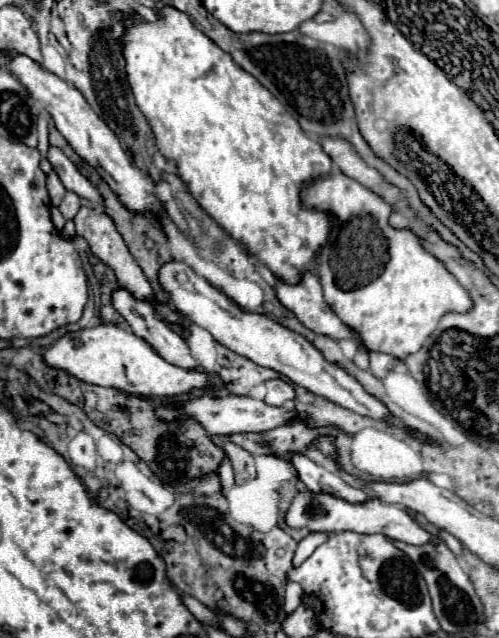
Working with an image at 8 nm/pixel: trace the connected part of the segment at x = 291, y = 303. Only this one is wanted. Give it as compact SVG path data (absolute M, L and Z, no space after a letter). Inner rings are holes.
M314 270L304 272L298 284L288 284L276 278L274 290L276 290L278 300L290 312L294 312L294 316L310 330L330 336L334 340L340 340L340 338L358 340L356 334L346 324L342 324L340 318L332 312L332 308L324 302L322 286Z

